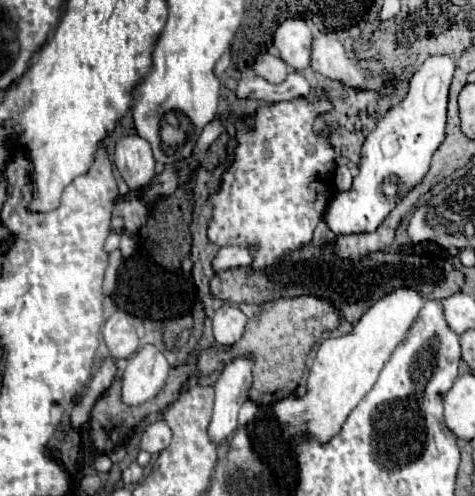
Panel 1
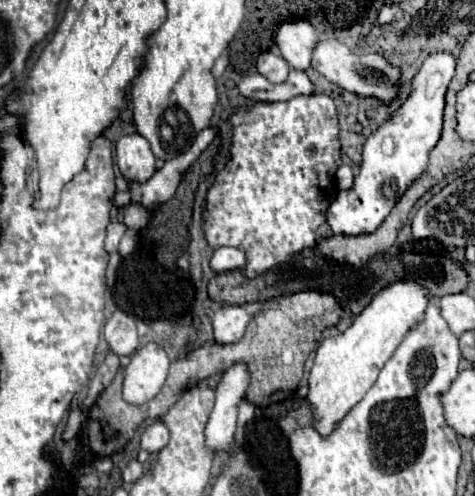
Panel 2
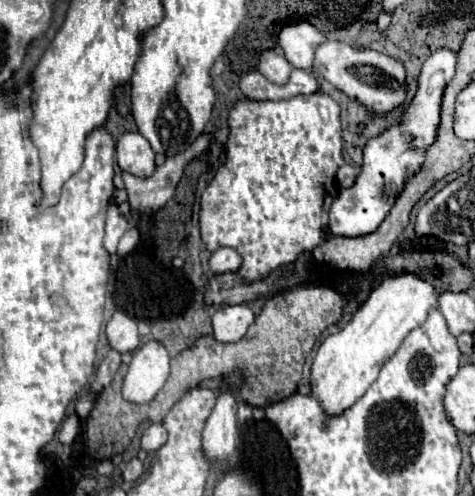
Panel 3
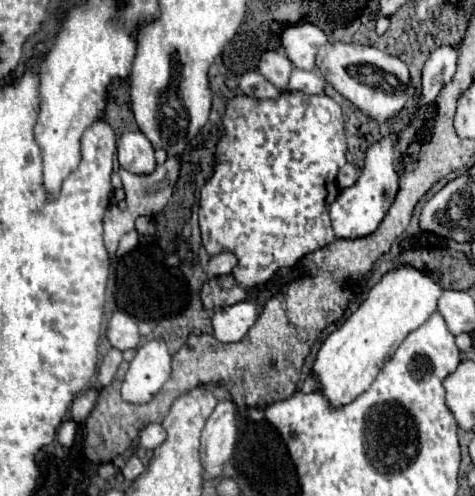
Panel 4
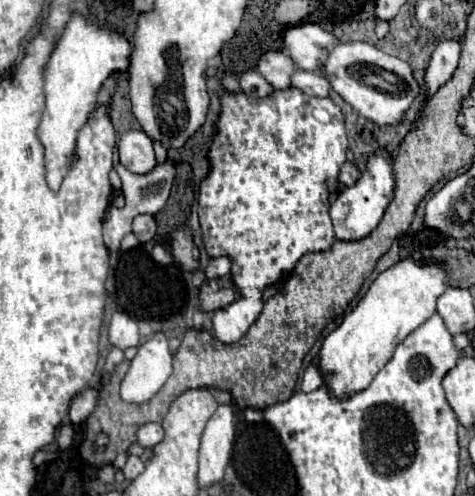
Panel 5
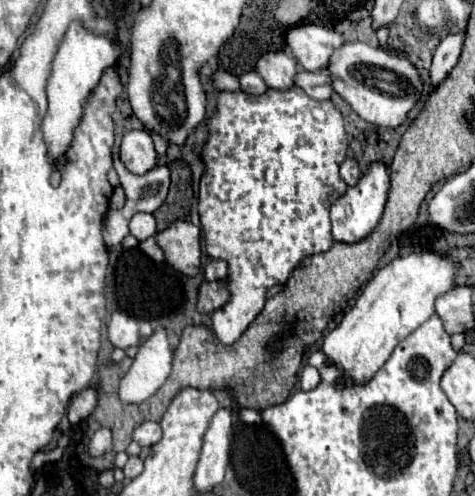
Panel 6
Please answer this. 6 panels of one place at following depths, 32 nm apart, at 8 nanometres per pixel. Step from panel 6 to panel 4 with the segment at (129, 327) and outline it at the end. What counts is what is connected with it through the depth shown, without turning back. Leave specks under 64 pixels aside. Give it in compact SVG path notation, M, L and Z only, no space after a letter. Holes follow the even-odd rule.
M114 312L110 322L108 322L108 330L106 330L108 342L118 348L120 352L130 350L130 348L138 348L140 344L140 334L138 334L138 326L136 320L132 320L132 316L124 314L124 312Z

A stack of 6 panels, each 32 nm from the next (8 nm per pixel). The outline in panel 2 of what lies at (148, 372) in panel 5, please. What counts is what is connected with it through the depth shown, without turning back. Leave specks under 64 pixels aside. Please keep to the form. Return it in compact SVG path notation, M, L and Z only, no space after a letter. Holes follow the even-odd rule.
M146 344L134 352L124 374L122 396L128 404L144 404L152 400L166 382L170 360L156 344Z

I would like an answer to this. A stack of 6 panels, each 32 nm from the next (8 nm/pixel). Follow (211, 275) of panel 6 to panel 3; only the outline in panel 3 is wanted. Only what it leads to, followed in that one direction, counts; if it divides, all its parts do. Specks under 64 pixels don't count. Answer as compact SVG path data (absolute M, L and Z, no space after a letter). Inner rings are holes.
M220 248L210 258L210 270L214 274L236 272L242 266L242 256L234 248Z

